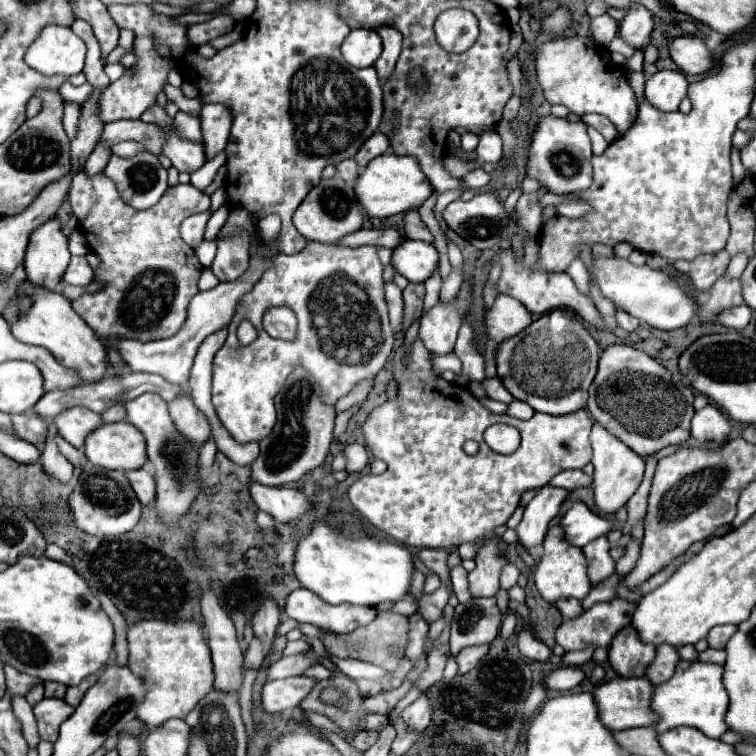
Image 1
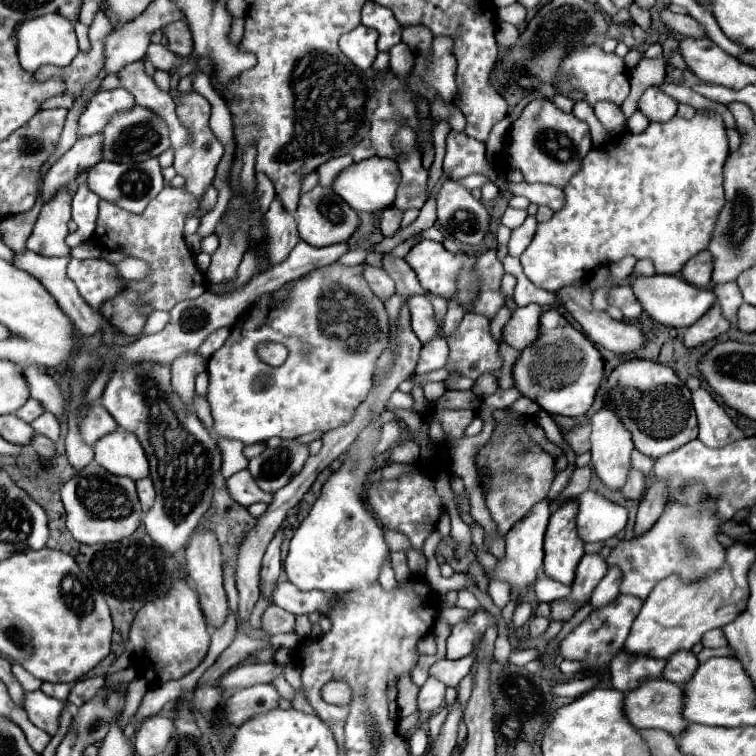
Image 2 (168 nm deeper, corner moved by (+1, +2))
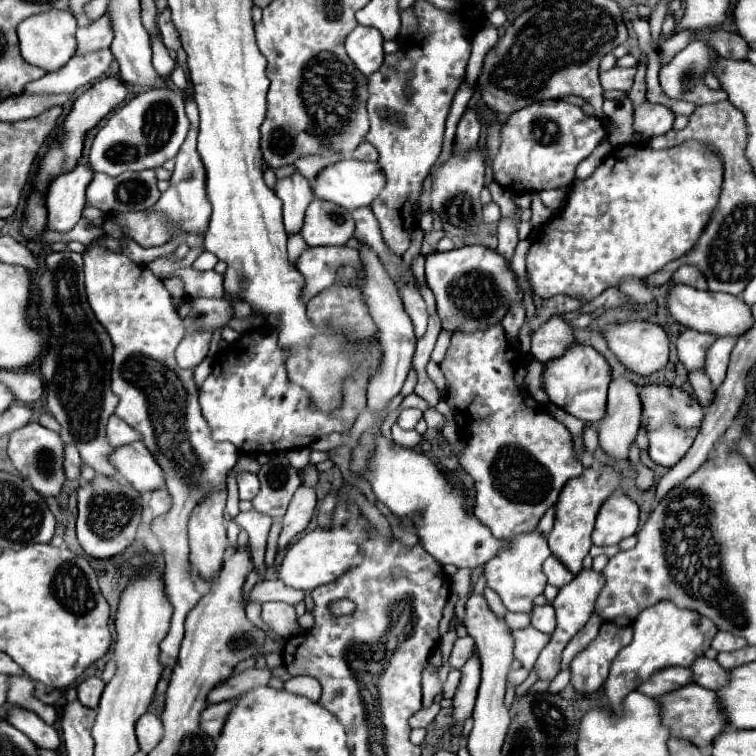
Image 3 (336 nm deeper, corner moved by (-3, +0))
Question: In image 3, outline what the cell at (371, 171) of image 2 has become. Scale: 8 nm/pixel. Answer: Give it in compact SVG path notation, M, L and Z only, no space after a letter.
M346 158L342 162L336 162L336 164L328 166L324 172L318 174L314 194L318 198L336 202L338 206L344 206L346 210L352 212L356 208L370 206L380 196L384 186L386 186L386 176L380 170L378 162L360 162L360 160L354 160L354 158Z

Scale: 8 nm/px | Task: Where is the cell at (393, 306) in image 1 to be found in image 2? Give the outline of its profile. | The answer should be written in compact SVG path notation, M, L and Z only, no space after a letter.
M364 266L364 278L366 282L370 284L372 292L380 298L380 300L386 300L394 294L394 284L392 284L392 278L382 270L382 268L374 268L374 266Z

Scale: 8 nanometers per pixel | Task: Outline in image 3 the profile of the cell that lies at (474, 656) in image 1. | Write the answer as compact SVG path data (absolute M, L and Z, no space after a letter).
M428 666L422 674L422 692L424 692L424 706L430 706L434 702L434 696L438 694L438 690L442 688L442 682L438 680L438 670L432 670L432 666Z

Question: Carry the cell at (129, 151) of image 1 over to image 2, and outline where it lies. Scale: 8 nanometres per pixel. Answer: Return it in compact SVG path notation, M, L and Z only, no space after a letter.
M138 104L130 108L128 112L116 112L116 116L112 116L112 120L108 120L108 124L104 126L102 136L104 136L102 156L104 160L110 160L110 162L134 164L148 158L156 158L164 150L172 148L168 124L164 124L160 116L156 116L154 112L148 112L148 108L140 108Z

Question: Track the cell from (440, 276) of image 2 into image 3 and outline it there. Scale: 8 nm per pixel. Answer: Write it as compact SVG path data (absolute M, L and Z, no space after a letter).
M464 246L450 252L432 252L426 256L426 282L436 296L442 328L448 332L480 330L498 324L508 306L522 298L510 266L504 266L500 254L486 246Z

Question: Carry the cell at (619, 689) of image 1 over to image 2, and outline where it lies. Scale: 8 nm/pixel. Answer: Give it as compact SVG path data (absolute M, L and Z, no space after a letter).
M664 678L648 680L648 684L626 694L626 716L640 730L658 728L672 736L680 736L688 726L682 716L682 708L682 688Z

